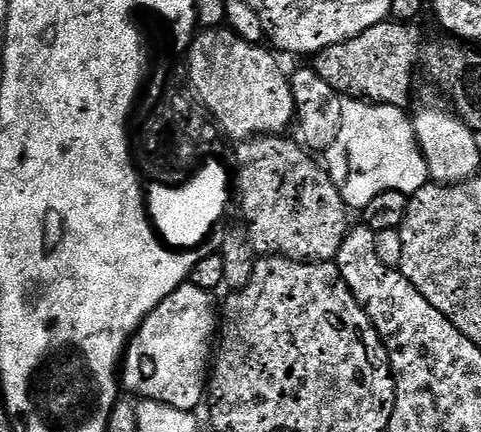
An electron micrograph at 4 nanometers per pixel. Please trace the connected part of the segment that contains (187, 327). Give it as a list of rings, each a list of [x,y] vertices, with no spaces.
[[[192,284],[179,287],[171,296],[161,300],[133,334],[125,348],[125,357],[119,367],[119,382],[136,397],[150,402],[162,402],[180,410],[198,409],[207,394],[207,375],[211,370],[211,351],[215,346],[215,335],[219,330],[219,310],[213,307],[214,295],[210,291]]]

